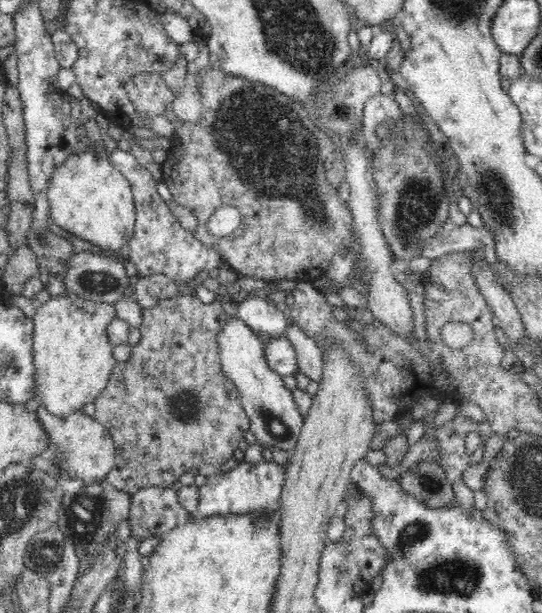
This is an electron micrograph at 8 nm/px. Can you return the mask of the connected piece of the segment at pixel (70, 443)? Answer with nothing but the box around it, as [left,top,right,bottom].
[36,407,115,486]

